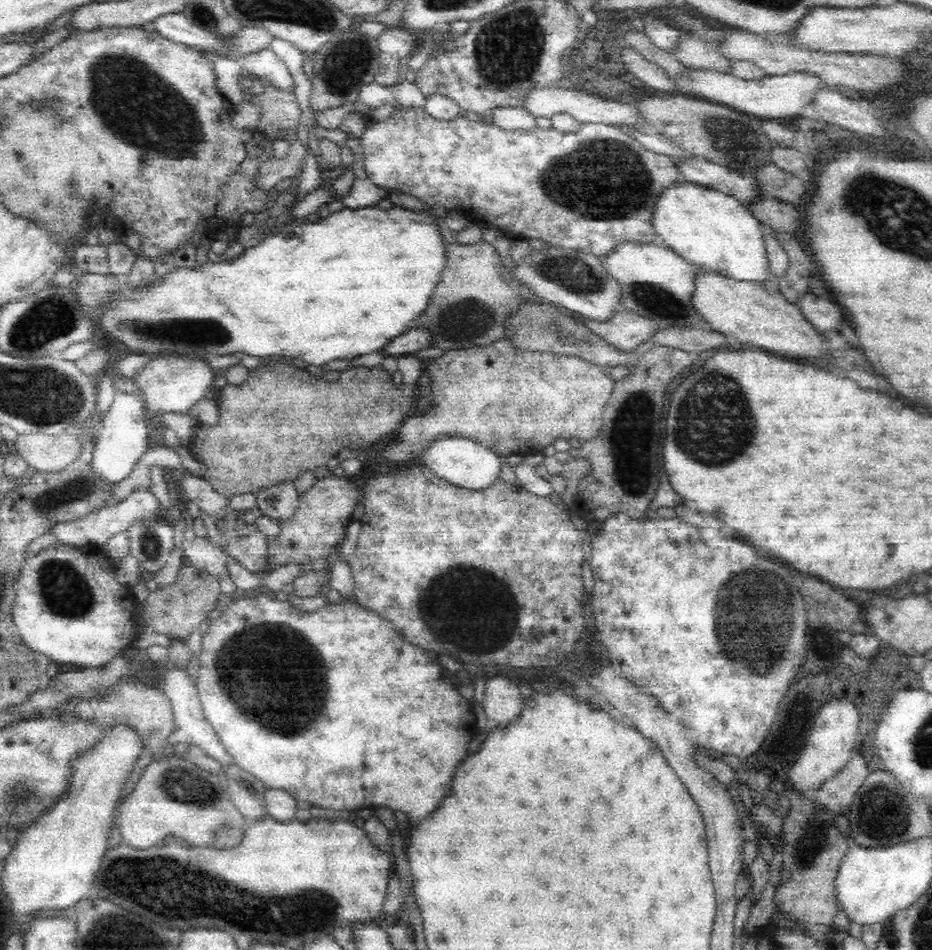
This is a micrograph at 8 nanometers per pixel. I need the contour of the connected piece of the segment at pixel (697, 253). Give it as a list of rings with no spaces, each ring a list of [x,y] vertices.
[[[694,183],[680,184],[659,200],[655,227],[668,247],[699,266],[700,274],[712,273],[760,287],[766,282],[778,282],[779,286],[779,277],[770,266],[766,225],[735,196]]]

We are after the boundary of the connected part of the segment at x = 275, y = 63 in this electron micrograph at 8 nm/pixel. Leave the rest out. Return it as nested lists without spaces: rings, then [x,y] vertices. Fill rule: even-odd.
[[[272,49],[257,52],[248,58],[246,67],[252,71],[252,75],[266,77],[266,85],[273,89],[278,89],[296,94],[298,92],[298,80],[296,75],[290,71],[288,65],[284,63]]]

